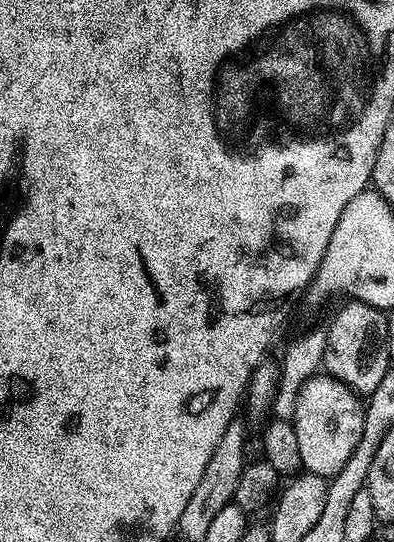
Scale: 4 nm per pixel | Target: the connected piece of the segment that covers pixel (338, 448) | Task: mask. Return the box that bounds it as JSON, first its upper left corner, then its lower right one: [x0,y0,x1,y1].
[291,372,365,474]

